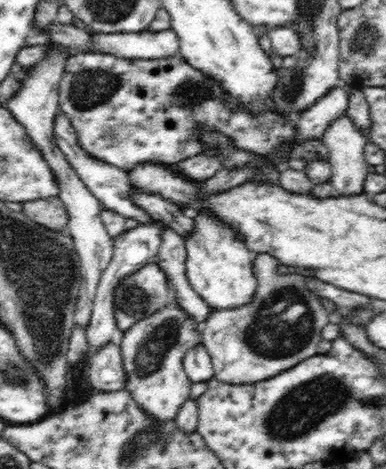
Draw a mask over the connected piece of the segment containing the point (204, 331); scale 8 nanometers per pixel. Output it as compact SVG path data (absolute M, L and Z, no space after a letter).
M260 253L256 257L256 263L253 264L253 271L258 280L253 303L234 310L212 310L210 316L202 324L202 329L200 329L202 345L210 354L213 377L216 380L232 385L268 380L317 354L318 343L321 340L320 331L331 322L331 318L326 308L322 306L322 299L306 289L304 275L282 277L276 273L278 265L280 263L274 257Z

